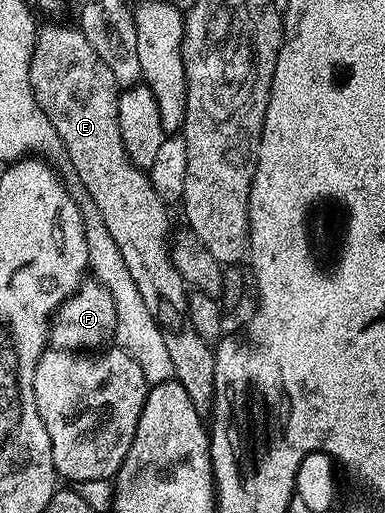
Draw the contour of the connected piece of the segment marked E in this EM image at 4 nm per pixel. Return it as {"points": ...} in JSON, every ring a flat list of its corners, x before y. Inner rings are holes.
{"points":[[50,23,47,27,39,26,34,36,34,52,30,62,30,84,34,90,40,109,52,121,56,133,60,133,60,141,64,141,64,149,92,201,96,201,96,209,100,209,100,217,104,217,104,225,108,225,108,233,112,233,112,241,116,241,116,249,124,257,124,265,128,265,128,273,136,285,144,305,148,305,148,313,156,321,160,333,164,337,164,345,168,349,168,358,172,361,173,378,184,385,184,393,192,405,196,405,196,413,206,417,214,410,214,351,211,344,205,343,196,333,192,321,188,317,188,288,182,280,181,273,170,256,168,235,170,219,166,216,167,204,152,189,149,174,137,167,128,157,124,149,124,141,120,137,120,117,118,116,118,96,120,88,112,77,108,65,96,57,96,49,88,45,88,37,77,26,61,27,58,23]]}

